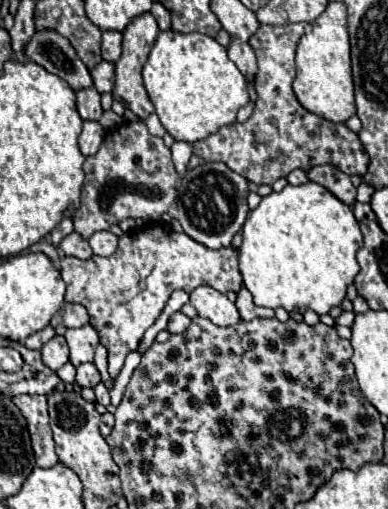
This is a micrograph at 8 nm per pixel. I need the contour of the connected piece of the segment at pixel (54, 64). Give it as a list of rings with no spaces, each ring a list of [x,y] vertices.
[[[51,28],[37,30],[31,36],[25,46],[25,56],[47,72],[63,78],[73,90],[93,86],[87,66],[79,60],[69,40]]]

